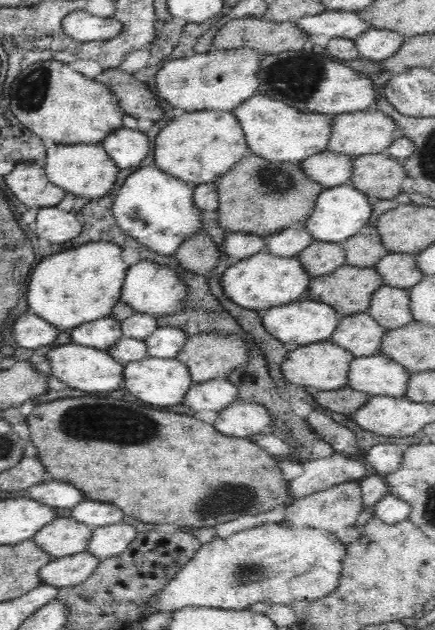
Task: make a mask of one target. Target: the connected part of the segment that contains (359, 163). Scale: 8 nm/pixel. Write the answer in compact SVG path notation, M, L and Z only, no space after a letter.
M385 152L353 156L352 164L348 183L362 194L391 199L401 192L405 168Z

